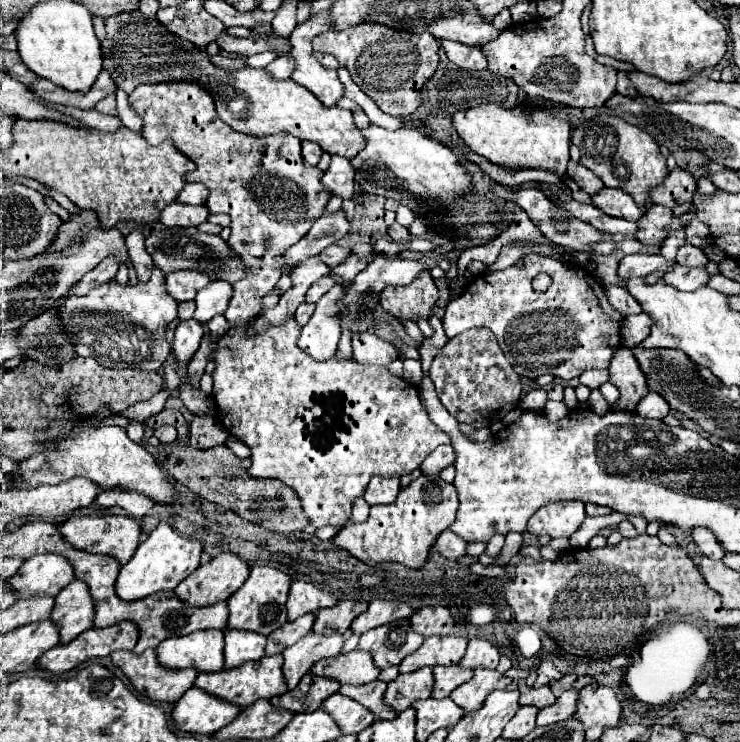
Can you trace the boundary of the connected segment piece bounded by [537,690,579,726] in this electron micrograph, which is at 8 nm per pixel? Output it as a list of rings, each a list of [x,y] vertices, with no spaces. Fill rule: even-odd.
[[[567,690],[561,698],[555,700],[555,704],[541,708],[537,714],[537,726],[549,726],[573,716],[573,712],[577,710],[577,694],[577,690]]]

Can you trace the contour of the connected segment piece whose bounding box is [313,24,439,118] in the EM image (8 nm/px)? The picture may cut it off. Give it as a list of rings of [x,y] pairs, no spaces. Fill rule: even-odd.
[[[357,24],[343,32],[325,32],[313,40],[315,52],[333,54],[341,66],[347,66],[351,72],[353,82],[369,94],[369,98],[391,116],[411,116],[421,106],[421,88],[425,86],[425,80],[429,80],[437,66],[439,66],[439,42],[429,36],[429,32],[423,34],[411,34],[403,30],[393,30],[381,24]],[[355,66],[361,66],[355,70]],[[365,66],[377,66],[365,68]],[[371,82],[379,82],[373,86]]]

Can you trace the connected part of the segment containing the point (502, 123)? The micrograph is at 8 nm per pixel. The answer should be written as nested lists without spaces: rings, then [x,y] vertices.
[[[483,104],[479,108],[461,110],[453,116],[453,126],[463,142],[477,154],[489,158],[493,164],[505,168],[533,168],[565,176],[569,162],[569,120],[567,110],[549,114],[545,110],[517,106],[505,110],[499,104]]]

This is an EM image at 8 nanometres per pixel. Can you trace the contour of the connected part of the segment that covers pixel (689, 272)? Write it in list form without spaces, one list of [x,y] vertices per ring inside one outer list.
[[[679,266],[673,268],[673,272],[667,272],[663,276],[665,284],[677,288],[677,290],[685,290],[685,292],[691,292],[691,290],[697,290],[699,286],[705,286],[709,282],[709,274],[703,268],[687,268],[687,266]]]

